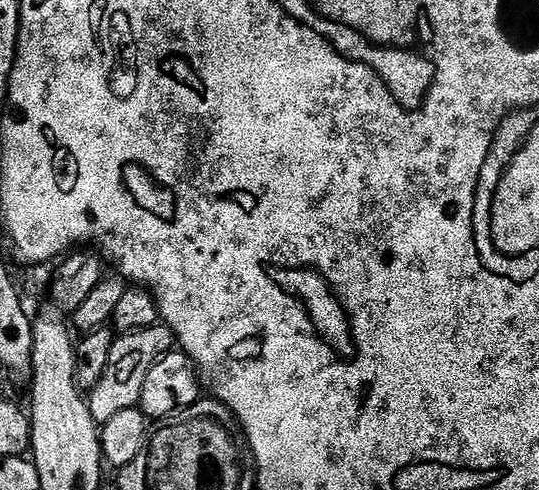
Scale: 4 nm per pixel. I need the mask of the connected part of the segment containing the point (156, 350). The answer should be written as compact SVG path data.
M158 324L146 330L130 330L122 333L111 348L111 356L107 360L107 368L92 390L88 391L87 401L91 408L91 416L98 422L111 420L123 408L137 406L141 401L143 380L147 380L147 372L155 368L155 364L163 355L174 349L175 339L168 326Z

